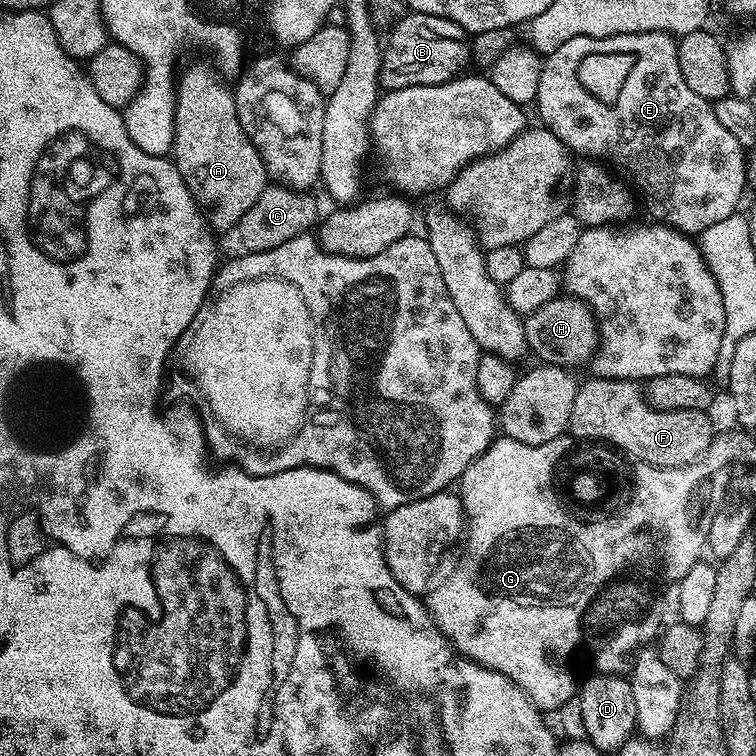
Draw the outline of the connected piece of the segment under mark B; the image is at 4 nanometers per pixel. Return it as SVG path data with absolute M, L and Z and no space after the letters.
M412 12L404 14L391 25L383 53L388 55L388 64L381 62L381 68L388 68L388 76L380 76L380 80L388 80L388 90L405 88L411 84L445 84L453 79L461 70L470 64L470 36L460 36L460 48L456 48L456 64L452 64L452 52L448 52L448 32L456 32L458 25L446 18L437 16L435 20L424 20L426 14Z

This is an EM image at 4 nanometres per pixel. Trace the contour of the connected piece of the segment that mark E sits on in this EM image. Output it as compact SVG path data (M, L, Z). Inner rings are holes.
M635 32L630 37L629 48L620 48L617 52L600 52L596 57L584 56L580 60L580 65L576 68L576 80L580 84L572 84L567 88L564 84L556 84L556 79L560 76L560 68L556 65L557 57L552 54L545 55L540 65L540 85L538 86L538 105L540 112L544 115L543 127L551 128L565 148L573 153L585 152L588 158L604 158L609 156L620 168L629 168L632 171L632 180L640 187L640 192L644 195L644 200L648 203L648 212L653 221L669 224L671 228L676 228L679 232L689 234L699 234L705 232L714 222L722 222L722 218L730 218L739 208L740 199L744 196L746 189L746 152L738 142L734 134L730 134L722 126L721 122L715 118L715 110L709 101L703 100L690 86L686 86L686 78L682 78L682 70L678 66L678 54L676 53L677 41L671 32Z

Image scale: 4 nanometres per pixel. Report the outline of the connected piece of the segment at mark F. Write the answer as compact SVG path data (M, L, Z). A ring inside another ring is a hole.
M601 379L594 383L592 389L577 387L576 397L570 406L570 422L568 432L580 442L603 442L613 448L633 450L635 459L650 462L654 468L684 468L688 464L696 464L712 444L714 430L712 420L707 411L698 409L656 409L648 404L639 383L631 380Z

